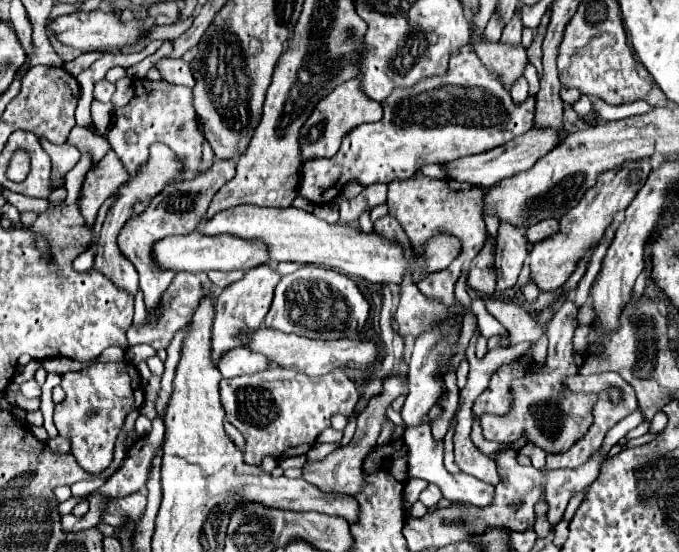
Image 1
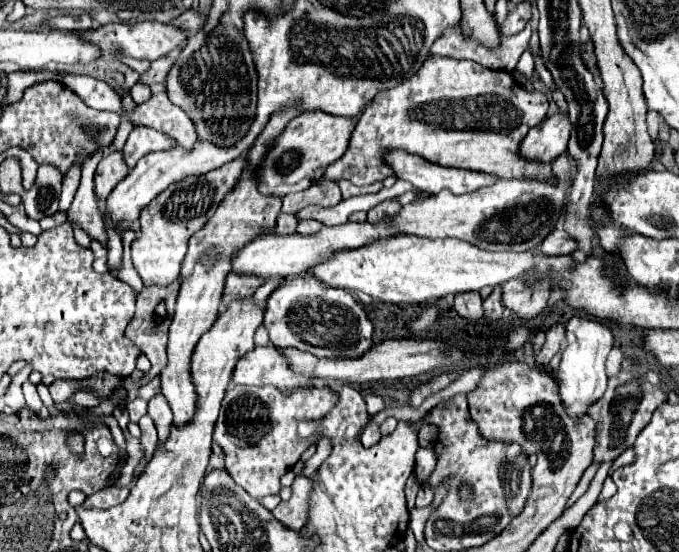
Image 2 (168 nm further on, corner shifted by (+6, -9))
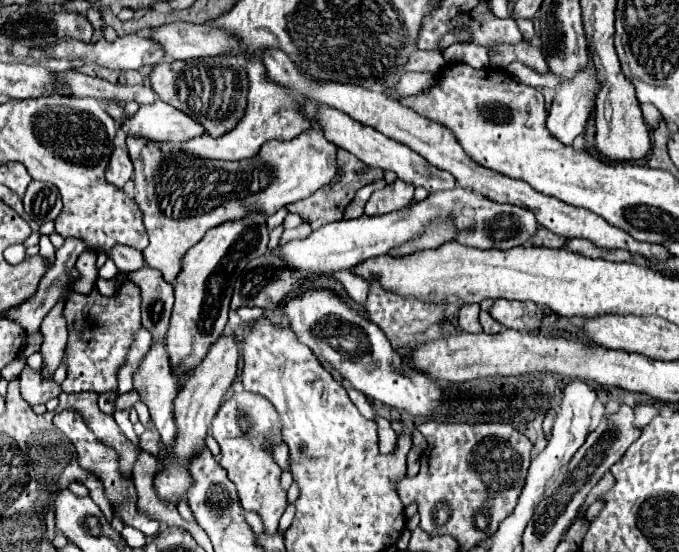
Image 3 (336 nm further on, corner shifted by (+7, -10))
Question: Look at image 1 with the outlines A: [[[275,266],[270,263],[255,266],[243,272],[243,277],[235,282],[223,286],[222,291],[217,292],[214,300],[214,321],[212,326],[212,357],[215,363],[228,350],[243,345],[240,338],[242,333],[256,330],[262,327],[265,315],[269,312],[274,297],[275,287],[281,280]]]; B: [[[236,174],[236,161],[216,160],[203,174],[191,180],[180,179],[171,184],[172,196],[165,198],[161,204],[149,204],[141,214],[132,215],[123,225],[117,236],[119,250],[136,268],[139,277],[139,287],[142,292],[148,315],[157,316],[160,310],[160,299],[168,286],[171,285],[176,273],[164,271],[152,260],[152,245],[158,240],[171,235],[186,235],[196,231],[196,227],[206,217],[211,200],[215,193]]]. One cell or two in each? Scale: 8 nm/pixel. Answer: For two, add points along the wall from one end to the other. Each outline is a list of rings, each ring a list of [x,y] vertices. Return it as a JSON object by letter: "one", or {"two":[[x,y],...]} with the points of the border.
{"A":"one","B":"one"}

